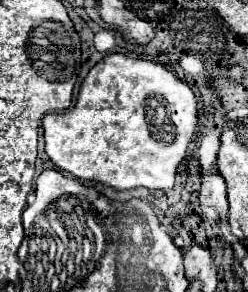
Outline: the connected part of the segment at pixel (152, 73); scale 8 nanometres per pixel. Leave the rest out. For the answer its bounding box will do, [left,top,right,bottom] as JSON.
[42,53,198,191]

